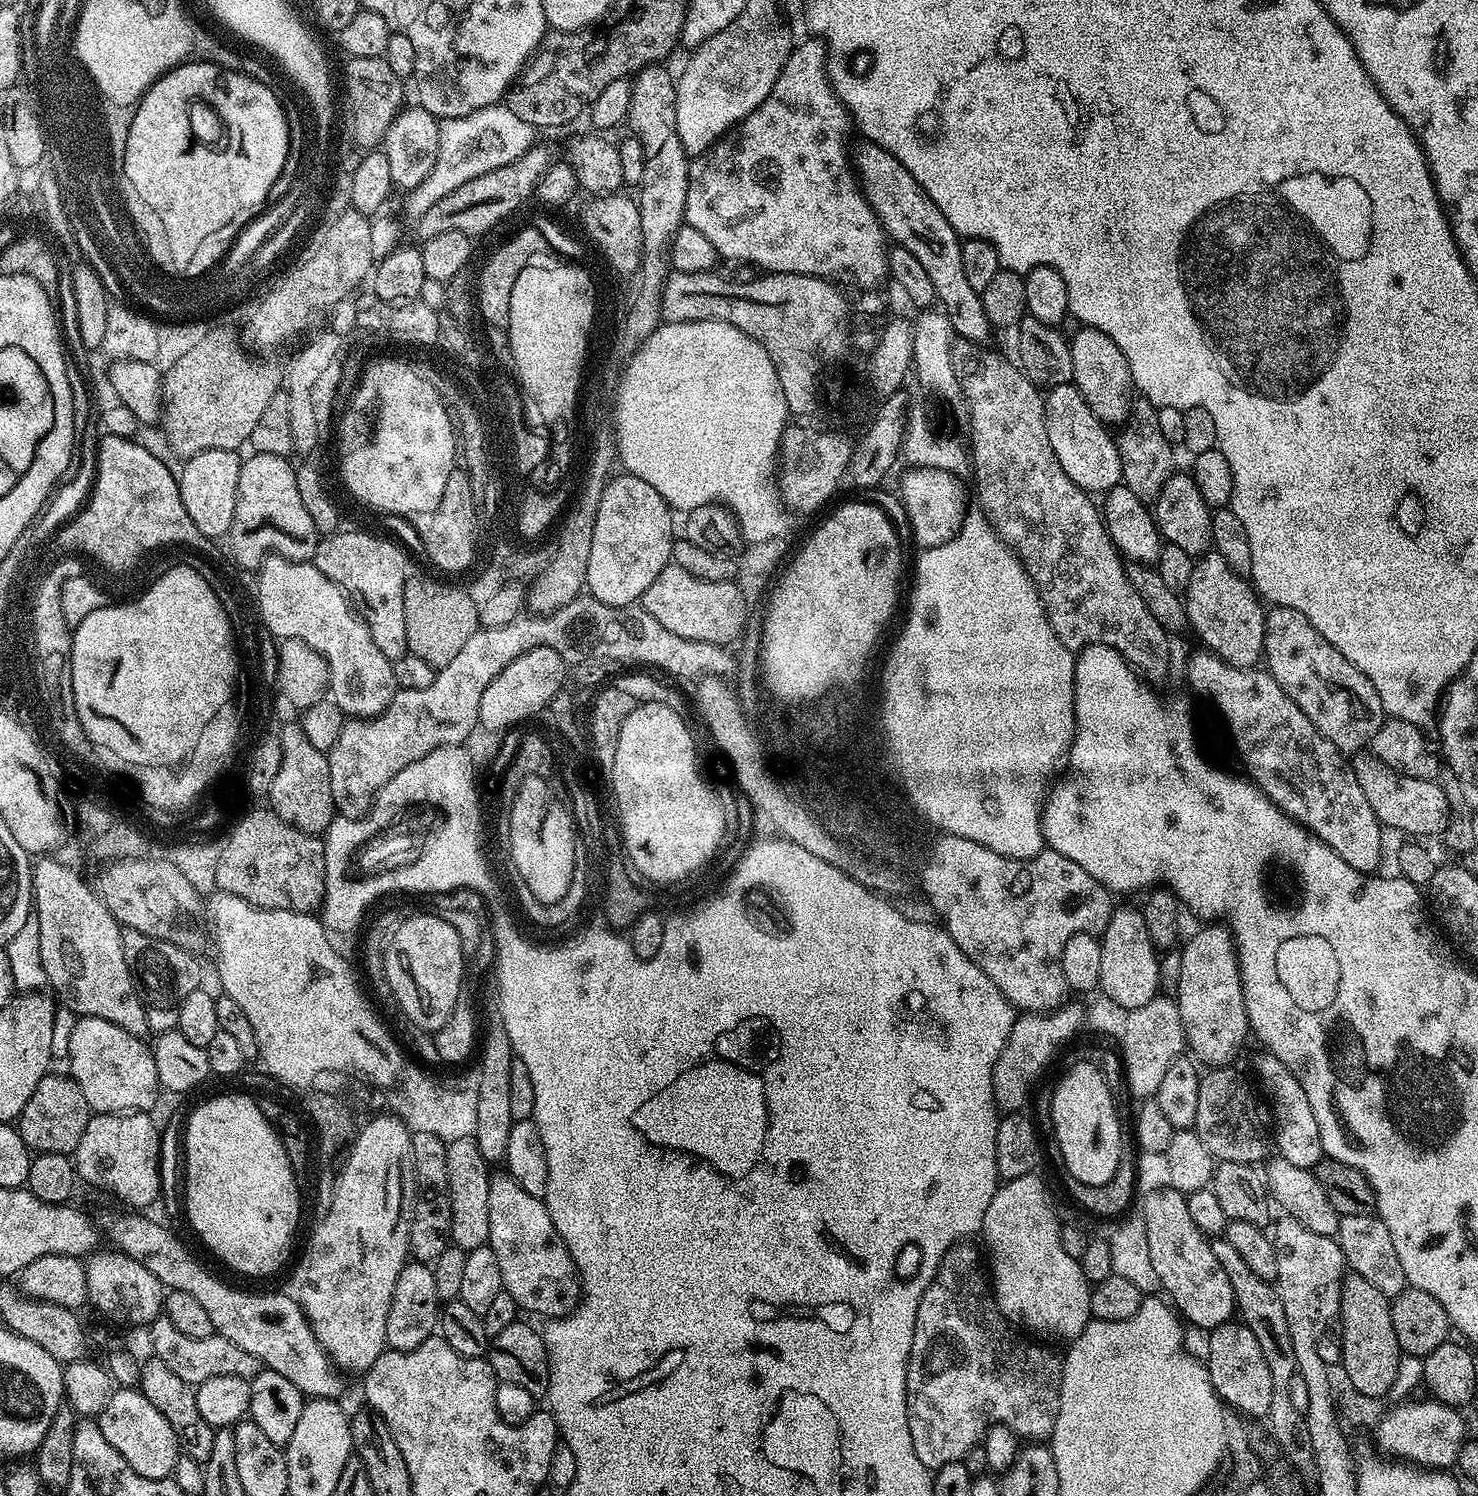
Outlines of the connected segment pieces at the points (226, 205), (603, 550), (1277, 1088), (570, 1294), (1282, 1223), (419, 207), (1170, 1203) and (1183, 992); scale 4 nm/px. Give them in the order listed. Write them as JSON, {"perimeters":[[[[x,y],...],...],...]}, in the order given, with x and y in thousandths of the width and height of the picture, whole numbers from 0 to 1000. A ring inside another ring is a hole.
{"perimeters":[[[[129,41],[129,42],[122,42],[122,43],[122,43],[122,43],[121,43],[121,44],[120,44],[120,45],[118,45],[118,45],[117,45],[117,46],[116,46],[116,47],[116,47],[116,47],[114,47],[114,48],[112,48],[112,49],[112,49],[112,49],[111,49],[111,50],[110,50],[110,51],[110,51],[110,51],[108,51],[108,53],[108,53],[108,53],[106,53],[106,54],[104,54],[104,55],[104,55],[104,55],[103,55],[103,56],[102,56],[102,57],[101,57],[101,58],[100,58],[100,61],[99,61],[99,61],[98,61],[98,62],[97,62],[97,64],[97,64],[97,64],[96,64],[96,65],[95,65],[95,66],[95,66],[95,68],[94,68],[94,70],[93,70],[93,75],[93,75],[93,76],[92,76],[92,76],[91,76],[91,78],[90,78],[90,80],[89,80],[89,81],[89,81],[89,82],[88,82],[88,84],[87,84],[87,88],[87,88],[87,92],[85,92],[85,92],[85,92],[85,96],[84,96],[84,98],[83,98],[83,100],[83,100],[83,104],[84,104],[84,113],[83,113],[83,118],[83,118],[83,118],[85,118],[85,119],[86,119],[86,120],[89,120],[89,123],[92,123],[92,126],[95,126],[95,131],[97,131],[97,134],[100,134],[100,136],[103,136],[103,139],[106,139],[106,142],[108,142],[108,147],[111,147],[111,152],[114,152],[114,163],[116,163],[116,170],[117,170],[117,170],[118,170],[118,171],[118,171],[118,172],[126,172],[126,171],[127,171],[127,170],[129,170],[129,169],[130,169],[130,167],[131,167],[131,166],[131,166],[131,166],[132,166],[132,163],[133,163],[133,162],[135,162],[135,160],[135,160],[135,160],[137,160],[137,158],[138,158],[138,158],[139,158],[139,157],[140,157],[140,156],[141,156],[141,155],[143,155],[143,154],[143,154],[143,152],[145,152],[145,152],[145,152],[145,151],[146,151],[146,150],[152,150],[152,147],[154,147],[154,144],[160,144],[160,142],[162,142],[162,139],[168,139],[168,140],[168,140],[168,140],[171,140],[171,141],[172,141],[172,142],[173,142],[173,141],[174,141],[174,140],[175,140],[175,139],[176,139],[176,138],[177,138],[177,137],[178,137],[178,136],[179,136],[179,136],[179,136],[179,134],[181,134],[181,134],[181,134],[181,133],[180,133],[180,132],[181,132],[181,131],[181,131],[181,128],[183,128],[183,127],[183,127],[183,126],[184,126],[184,125],[185,125],[185,124],[186,124],[186,125],[187,125],[187,123],[188,123],[188,121],[189,121],[189,120],[189,120],[189,115],[190,115],[190,114],[191,114],[191,114],[191,114],[191,111],[192,111],[192,109],[193,109],[193,108],[194,108],[194,108],[194,108],[194,103],[195,103],[195,92],[196,92],[196,90],[195,90],[195,84],[194,84],[194,79],[194,79],[194,78],[193,78],[193,78],[192,78],[192,76],[191,76],[191,72],[191,72],[191,71],[190,71],[190,70],[189,70],[189,70],[189,70],[189,67],[188,67],[188,66],[187,66],[187,65],[187,65],[187,64],[186,64],[186,63],[185,63],[185,61],[185,61],[185,59],[184,59],[184,59],[183,59],[183,58],[182,58],[182,57],[181,57],[181,57],[180,57],[180,57],[179,57],[179,56],[178,56],[178,55],[177,55],[177,54],[176,54],[176,52],[174,52],[174,51],[173,51],[173,51],[168,51],[168,50],[166,50],[166,49],[164,49],[164,49],[164,49],[164,48],[156,48],[156,47],[152,47],[152,47],[151,47],[151,45],[148,45],[148,45],[146,45],[146,44],[145,44],[145,43],[144,43],[144,43],[141,43],[141,42],[136,42],[136,41]],[[129,64],[131,64],[131,67],[133,67],[133,66],[134,66],[134,64],[137,64],[137,66],[139,66],[139,67],[142,67],[142,68],[145,68],[145,71],[146,71],[146,72],[147,72],[147,75],[149,75],[149,76],[150,76],[150,79],[152,79],[152,80],[153,80],[153,83],[154,83],[154,91],[153,91],[153,94],[154,94],[154,96],[153,96],[153,98],[152,98],[152,99],[137,99],[137,102],[135,102],[135,100],[133,100],[133,98],[127,98],[127,94],[126,94],[126,92],[127,92],[127,88],[126,88],[126,86],[127,86],[127,84],[126,84],[126,76],[124,76],[124,71],[126,71],[126,70],[127,70],[127,68],[129,68]]],[[[419,317],[419,319],[414,320],[409,323],[409,330],[405,336],[405,344],[402,346],[402,354],[399,362],[399,373],[398,374],[398,384],[396,386],[397,395],[409,404],[413,405],[424,405],[430,404],[436,398],[436,395],[448,384],[448,381],[455,373],[455,345],[455,340],[451,336],[439,325],[434,322],[434,320]]],[[[853,702],[853,704],[847,709],[847,714],[850,716],[850,719],[853,721],[852,727],[858,729],[858,733],[861,735],[859,743],[863,745],[863,751],[866,753],[866,760],[863,760],[862,765],[865,767],[865,772],[870,774],[870,777],[876,777],[876,779],[888,782],[893,777],[896,773],[896,767],[892,761],[892,750],[889,750],[889,742],[886,739],[886,734],[884,734],[884,729],[878,726],[878,721],[862,707],[862,705],[857,702]]],[[[343,785],[332,788],[332,825],[330,832],[337,841],[341,863],[348,868],[350,875],[363,877],[367,881],[384,879],[394,868],[390,844],[386,841],[383,830],[376,826],[376,820],[367,801],[356,798]]],[[[869,811],[867,814],[859,821],[862,841],[865,844],[862,858],[870,876],[870,884],[876,897],[877,916],[881,924],[884,924],[884,929],[886,929],[885,943],[890,943],[890,908],[892,907],[890,896],[897,892],[901,888],[899,887],[907,879],[907,866],[911,846],[907,832],[903,828],[884,822],[884,820],[881,820],[881,817],[875,813]]],[[[341,70],[327,72],[309,80],[300,80],[298,85],[300,87],[300,114],[292,114],[283,125],[274,129],[273,140],[277,147],[283,146],[292,138],[298,134],[304,128],[332,114],[338,113],[349,107],[361,98],[362,86],[350,79]]],[[[792,793],[775,799],[773,814],[775,820],[776,832],[785,860],[793,866],[795,876],[809,888],[819,889],[834,882],[838,872],[829,849],[824,846],[818,827],[808,820],[805,809],[802,809],[803,799]]],[[[828,619],[812,620],[802,630],[801,634],[800,631],[798,637],[800,651],[794,668],[800,680],[803,700],[806,705],[813,712],[817,711],[815,713],[818,715],[833,712],[842,695],[846,693],[835,628]]]]}

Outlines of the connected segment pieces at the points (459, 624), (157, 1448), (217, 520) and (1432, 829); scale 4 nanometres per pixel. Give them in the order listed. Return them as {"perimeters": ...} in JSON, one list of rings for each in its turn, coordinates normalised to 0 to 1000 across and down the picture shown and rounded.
{"perimeters":[[[[277,384],[276,388],[273,390],[273,404],[277,436],[291,443],[291,445],[296,448],[313,435],[313,431],[324,418],[323,404],[315,394],[313,396],[311,393],[305,393],[290,385]]],[[[79,927],[68,944],[66,951],[69,956],[69,961],[72,961],[72,964],[74,964],[74,967],[77,967],[77,969],[80,969],[83,975],[85,975],[87,979],[93,985],[96,985],[96,988],[112,989],[116,987],[119,975],[123,972],[120,961],[118,959],[118,955],[115,954],[115,951],[112,951],[110,945],[91,927]]],[[[139,301],[124,308],[124,314],[120,316],[120,323],[123,330],[123,338],[129,344],[129,349],[141,360],[154,359],[157,355],[158,338],[161,330],[163,305],[158,301]]],[[[921,501],[914,506],[915,517],[919,520],[919,526],[924,531],[927,541],[934,548],[937,554],[942,553],[945,556],[951,556],[953,560],[976,559],[981,549],[981,539],[978,536],[978,527],[971,521],[963,521],[956,519],[950,519],[945,516],[938,509],[926,501]]]]}

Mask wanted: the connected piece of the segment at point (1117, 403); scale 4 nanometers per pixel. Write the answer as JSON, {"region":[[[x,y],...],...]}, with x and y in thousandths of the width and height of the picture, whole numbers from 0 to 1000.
{"region":[[[733,218],[724,228],[726,250],[725,256],[735,266],[735,271],[740,274],[740,277],[748,285],[757,284],[763,279],[767,267],[767,257],[765,245],[759,237],[759,234],[746,221]]]}

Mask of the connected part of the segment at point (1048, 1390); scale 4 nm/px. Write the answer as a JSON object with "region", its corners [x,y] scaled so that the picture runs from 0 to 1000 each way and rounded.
{"region":[[[647,830],[644,832],[633,850],[633,854],[631,858],[624,865],[624,870],[621,870],[621,878],[618,884],[618,894],[614,906],[613,913],[613,937],[614,938],[614,953],[616,953],[616,961],[618,964],[618,972],[621,972],[621,977],[629,983],[633,983],[640,980],[643,977],[650,977],[652,974],[658,969],[660,967],[665,963],[669,955],[672,952],[680,952],[683,956],[691,961],[695,961],[698,964],[706,964],[710,962],[714,953],[714,946],[717,942],[717,918],[719,916],[719,909],[714,906],[709,901],[706,901],[700,895],[692,896],[691,891],[677,878],[677,874],[674,872],[674,867],[670,860],[669,854],[663,848],[663,840],[658,830]]]}

